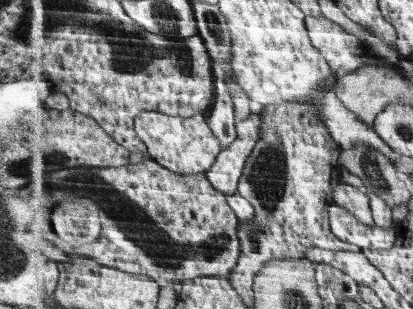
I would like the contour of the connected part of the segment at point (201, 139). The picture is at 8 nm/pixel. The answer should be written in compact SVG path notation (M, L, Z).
M144 111L136 118L136 133L147 145L150 158L179 174L206 173L222 151L220 139L213 133L206 116L183 118L157 111Z

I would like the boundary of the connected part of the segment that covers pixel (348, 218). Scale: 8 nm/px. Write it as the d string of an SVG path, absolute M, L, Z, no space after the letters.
M331 204L330 225L332 232L343 242L350 242L359 248L379 248L389 250L395 246L397 234L393 226L382 228L380 226L363 224L346 208Z

